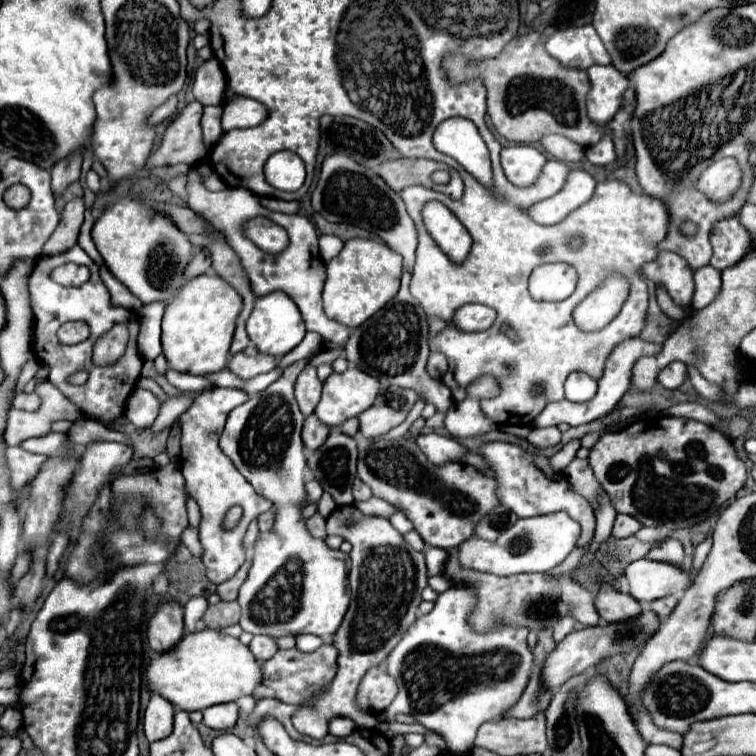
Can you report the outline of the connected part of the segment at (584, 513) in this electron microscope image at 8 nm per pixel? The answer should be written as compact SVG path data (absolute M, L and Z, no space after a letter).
M489 442L483 444L481 456L489 462L491 472L495 474L499 488L497 496L503 506L511 508L519 518L529 518L529 516L539 516L539 514L553 514L553 512L567 512L573 520L581 524L581 538L577 538L575 548L585 548L593 540L593 530L595 530L595 518L589 502L581 498L571 484L561 476L559 480L553 480L555 472L549 466L549 460L543 458L543 464L535 464L527 460L525 450L519 446L507 444L507 442Z

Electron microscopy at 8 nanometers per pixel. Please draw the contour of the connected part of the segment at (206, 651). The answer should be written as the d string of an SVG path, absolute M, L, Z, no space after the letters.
M219 630L185 632L183 640L167 654L155 654L147 666L149 690L159 692L175 708L193 712L213 704L235 702L241 696L251 696L263 682L263 672L251 650L233 636L223 636Z

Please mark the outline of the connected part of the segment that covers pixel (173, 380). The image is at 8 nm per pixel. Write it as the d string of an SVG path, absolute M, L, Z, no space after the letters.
M167 370L165 372L169 384L173 384L181 392L203 392L209 388L209 382L205 376L193 376L193 374L181 374L177 370Z

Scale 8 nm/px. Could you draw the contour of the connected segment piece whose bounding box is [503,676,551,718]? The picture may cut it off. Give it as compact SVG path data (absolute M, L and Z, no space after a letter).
M533 676L525 688L525 692L521 694L519 702L509 708L503 718L531 718L535 716L537 712L545 710L549 706L549 700L551 700L551 692L547 692L543 686L541 686L541 680L539 676Z

